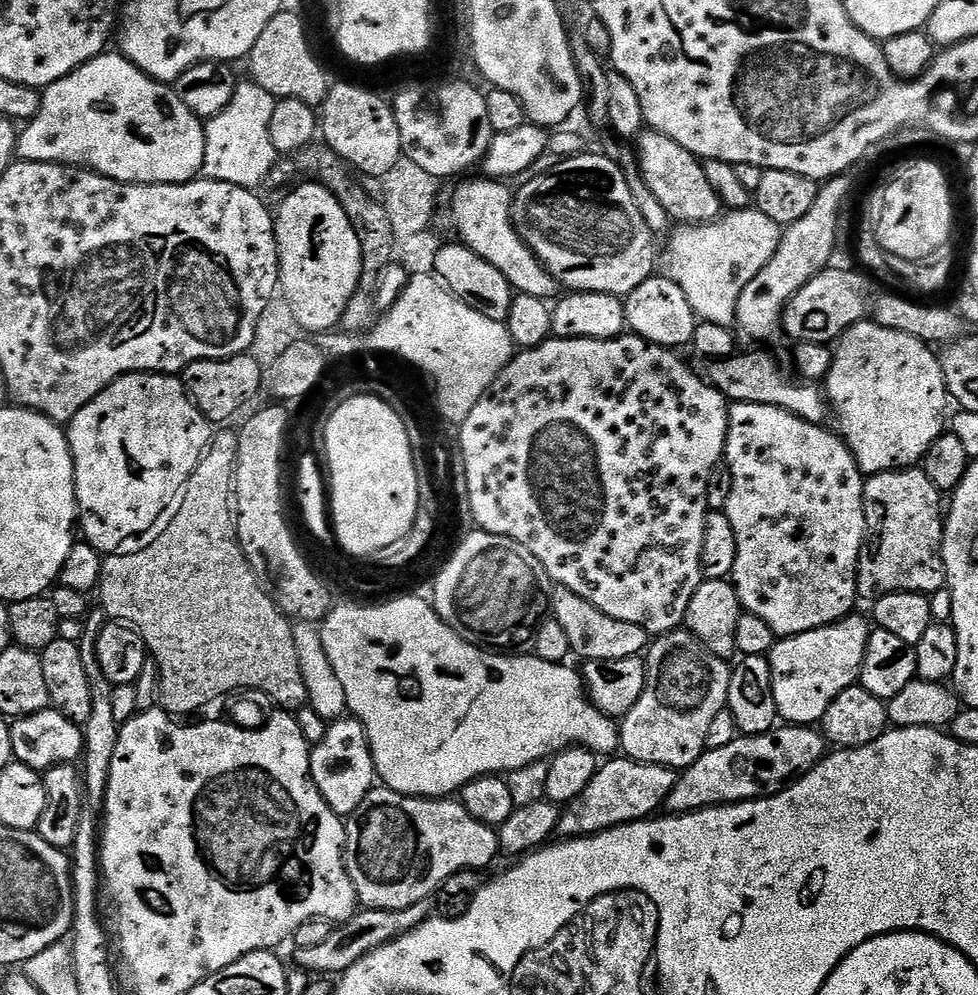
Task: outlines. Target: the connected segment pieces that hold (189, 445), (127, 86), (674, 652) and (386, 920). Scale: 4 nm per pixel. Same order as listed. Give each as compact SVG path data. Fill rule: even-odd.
M131 372L128 376L119 376L113 384L102 394L98 394L74 418L69 420L66 425L66 435L68 445L72 451L72 461L74 462L74 478L76 479L76 506L78 509L78 528L82 533L83 539L94 550L100 552L101 557L106 556L124 556L131 551L135 545L143 543L152 543L159 539L162 525L171 519L174 511L173 505L180 499L180 491L190 482L198 462L204 457L204 452L208 444L212 441L214 435L213 425L198 410L198 406L188 397L188 392L184 388L183 379L177 378L172 374L157 374L155 372Z
M116 50L105 51L103 56L95 56L90 62L75 68L66 78L62 78L51 84L50 87L43 89L38 114L32 120L27 121L25 128L28 129L25 132L23 129L19 133L19 140L16 143L15 155L19 159L86 168L89 172L96 172L100 176L117 180L123 184L185 184L201 175L203 162L206 158L205 125L188 109L186 102L182 102L182 98L176 92L175 87L146 75L134 62L128 60L127 57Z
M687 630L665 632L655 637L646 649L646 682L638 702L634 702L634 710L619 721L619 751L629 760L637 760L643 764L666 766L683 770L698 762L700 755L706 750L706 734L714 723L714 714L725 711L728 707L728 691L732 668L723 656L714 654L698 642L694 633Z
M431 899L414 902L414 906L406 906L402 910L382 910L381 908L364 908L357 911L356 915L343 921L339 926L333 927L330 938L325 938L318 946L296 948L297 969L309 974L342 974L354 966L366 954L386 946L392 940L397 940L402 934L414 930L418 925L426 923L433 915ZM316 972L316 973L315 973Z

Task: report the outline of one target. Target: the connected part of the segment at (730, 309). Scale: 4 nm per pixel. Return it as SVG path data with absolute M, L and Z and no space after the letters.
M749 206L741 212L729 211L710 224L686 224L677 229L668 240L667 276L682 286L701 321L735 325L738 298L746 290L746 282L774 258L780 245L781 225Z

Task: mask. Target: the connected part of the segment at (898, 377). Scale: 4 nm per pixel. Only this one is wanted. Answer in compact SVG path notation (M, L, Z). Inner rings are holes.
M861 322L856 324L840 337L832 354L832 365L828 371L828 375L822 381L822 388L826 393L826 400L830 405L831 411L834 413L834 416L836 412L837 418L840 419L840 428L838 427L839 435L844 443L847 444L848 449L852 451L852 456L858 462L860 471L865 474L894 472L919 465L924 459L926 450L930 450L930 446L934 446L936 439L944 435L946 431L946 416L944 420L944 411L947 410L948 404L950 405L950 397L948 395L948 387L946 386L946 378L942 374L939 355L929 345L910 334L902 334L898 330L890 330L878 322L868 323Z

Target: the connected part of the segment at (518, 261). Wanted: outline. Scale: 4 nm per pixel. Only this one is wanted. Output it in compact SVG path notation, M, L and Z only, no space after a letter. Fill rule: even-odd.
M496 178L479 179L458 185L452 196L452 220L460 235L457 237L467 248L474 250L474 254L486 258L486 262L490 262L494 270L502 270L502 278L506 278L506 282L510 282L517 293L530 294L549 302L555 301L558 296L556 279L540 265L530 246L522 242L522 238L516 233L516 227L512 225L513 189Z

